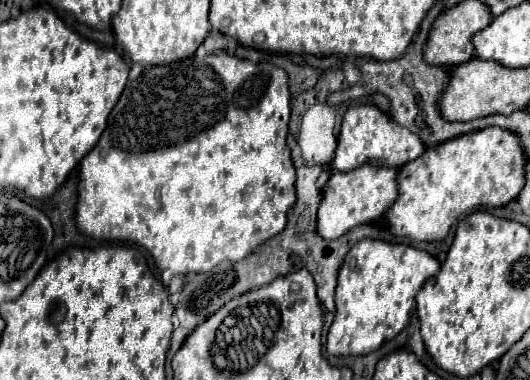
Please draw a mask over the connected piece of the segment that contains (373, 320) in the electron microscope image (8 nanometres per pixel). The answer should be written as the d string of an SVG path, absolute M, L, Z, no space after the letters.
M373 238L357 242L339 270L335 290L337 312L327 336L327 352L333 356L365 356L375 352L383 342L393 340L409 322L417 290L439 268L441 264L425 250Z

